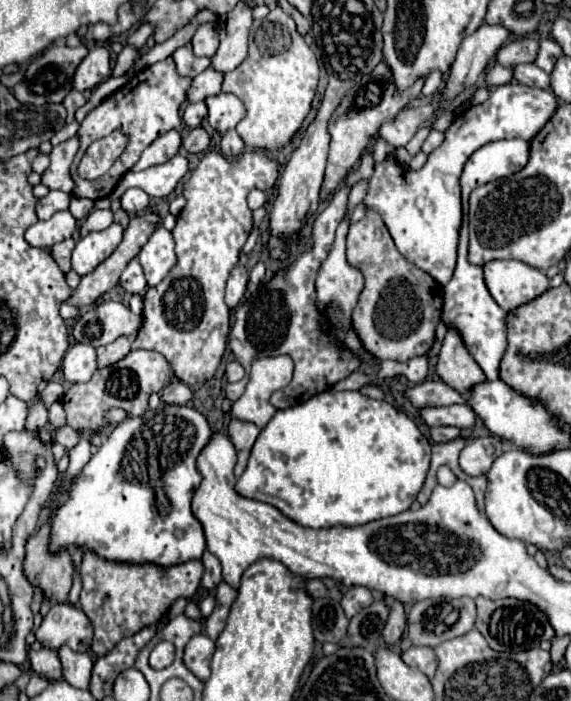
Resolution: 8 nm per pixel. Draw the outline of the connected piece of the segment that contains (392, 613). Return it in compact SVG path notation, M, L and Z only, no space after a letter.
M385 596L385 606L389 608L389 618L387 624L383 628L383 640L385 644L397 644L401 640L401 634L405 630L405 612L403 612L403 604L391 596Z

